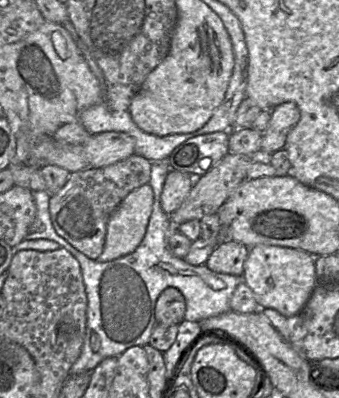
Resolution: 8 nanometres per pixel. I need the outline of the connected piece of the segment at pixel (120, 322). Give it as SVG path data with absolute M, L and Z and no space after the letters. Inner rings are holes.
M168 160L152 162L149 185L153 189L154 200L144 238L132 253L107 262L88 258L59 236L53 227L49 211L51 195L47 191L32 191L36 204L36 217L24 239L52 240L69 251L80 264L85 286L86 335L81 353L70 369L70 375L92 372L105 358L118 357L132 346L143 347L148 344L156 325L156 301L167 287L177 288L184 296L186 302L184 320L200 322L231 310L231 296L237 285L243 281L243 276L217 273L205 264L197 266L188 264L183 258L174 256L168 249L167 238L175 227L172 225L170 215L161 208L160 196L169 171ZM208 276L222 280L225 287L213 290L205 283L205 278Z

